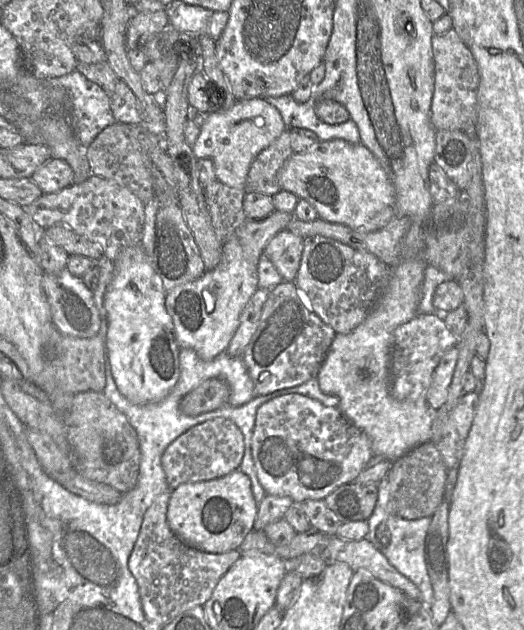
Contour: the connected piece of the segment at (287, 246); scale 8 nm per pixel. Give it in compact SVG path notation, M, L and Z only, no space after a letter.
M285 229L267 243L264 253L284 281L295 281L301 264L304 242L303 237Z

